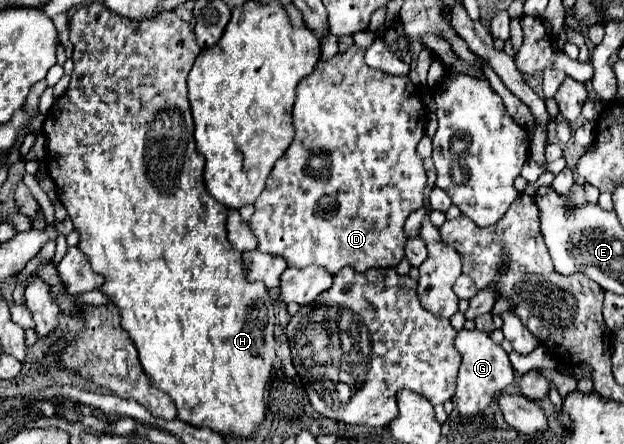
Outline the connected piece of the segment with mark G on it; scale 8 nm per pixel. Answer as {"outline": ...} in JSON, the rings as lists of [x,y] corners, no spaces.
{"outline":[[[460,330],[454,338],[454,348],[462,356],[462,364],[456,378],[456,390],[452,396],[452,402],[462,418],[470,418],[476,414],[482,414],[494,398],[504,392],[514,382],[514,368],[508,360],[508,354],[502,350],[502,346],[496,346],[488,334],[480,330]]]}

